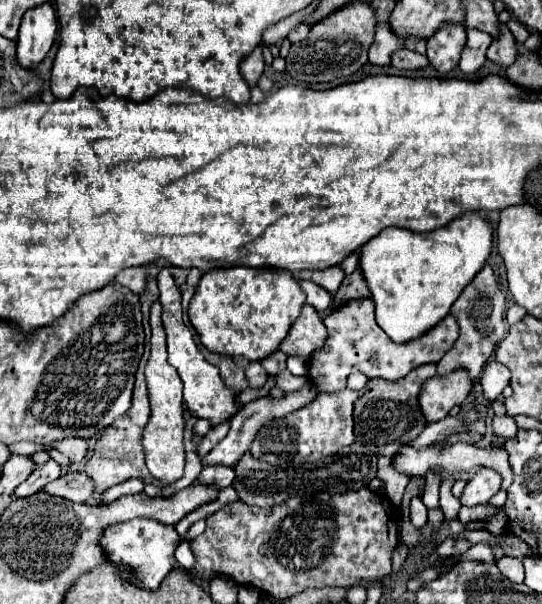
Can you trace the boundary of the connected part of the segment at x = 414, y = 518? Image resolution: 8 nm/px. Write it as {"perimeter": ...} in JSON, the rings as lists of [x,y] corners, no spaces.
{"perimeter":[[[413,498],[411,500],[411,522],[417,528],[423,528],[427,524],[427,508],[421,502],[421,498]]]}

